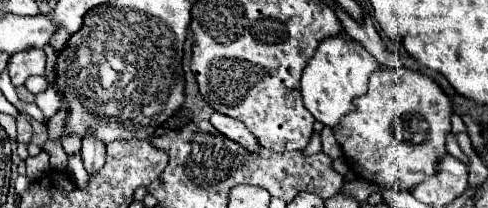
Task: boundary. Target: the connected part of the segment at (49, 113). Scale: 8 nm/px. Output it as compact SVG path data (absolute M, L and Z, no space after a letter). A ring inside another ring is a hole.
M46 88L44 92L40 92L36 96L36 104L44 112L46 118L52 118L60 110L60 96L54 88Z

